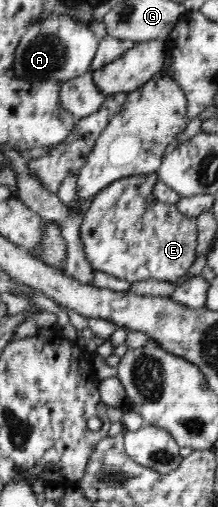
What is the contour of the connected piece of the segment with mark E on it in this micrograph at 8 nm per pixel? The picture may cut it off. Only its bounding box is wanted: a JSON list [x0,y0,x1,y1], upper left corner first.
[80,173,197,283]

